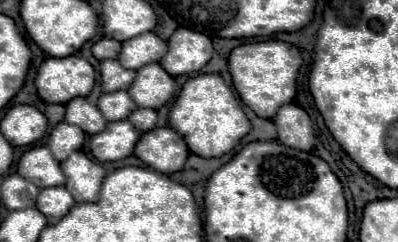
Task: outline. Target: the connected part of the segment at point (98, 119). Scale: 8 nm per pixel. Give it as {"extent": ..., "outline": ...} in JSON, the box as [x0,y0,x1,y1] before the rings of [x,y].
{"extent":[65,98,107,134],"outline":[[[75,98],[67,104],[65,122],[83,128],[83,132],[87,134],[99,134],[107,126],[107,120],[99,112],[99,108],[89,104],[85,98]]]}

